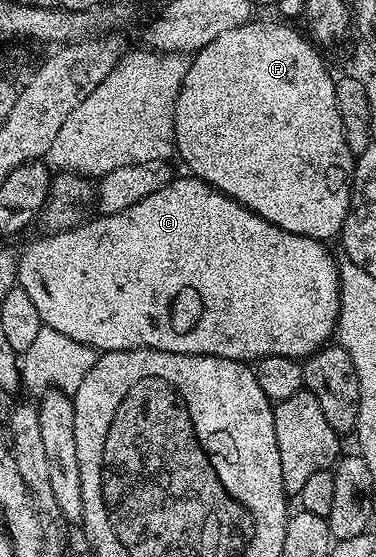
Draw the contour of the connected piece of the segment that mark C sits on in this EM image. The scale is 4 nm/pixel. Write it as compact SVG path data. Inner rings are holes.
M192 175L184 176L174 176L173 181L164 185L159 191L155 191L155 195L147 195L147 199L139 199L139 203L135 203L135 207L127 207L127 211L97 215L75 226L74 229L68 229L62 233L41 235L38 241L33 241L25 250L20 250L17 259L17 285L23 291L27 291L27 296L30 297L31 303L35 303L35 308L39 311L39 319L42 326L47 329L59 331L61 335L67 335L67 339L78 341L84 345L90 345L93 349L107 353L111 351L123 351L124 349L147 348L158 349L159 351L171 351L172 353L203 355L204 357L226 357L232 361L244 361L246 363L256 363L262 357L270 357L271 355L283 355L284 357L296 357L298 359L310 357L313 352L320 349L322 345L326 344L334 336L337 328L337 312L339 311L339 279L337 278L337 270L339 265L336 260L333 262L333 257L329 254L328 248L330 246L326 242L316 241L314 237L304 237L303 235L295 235L291 231L283 231L279 227L267 223L267 219L263 219L258 213L252 213L246 205L240 205L235 199L231 199L225 193L221 193L214 185L208 185L206 181L201 181Z

